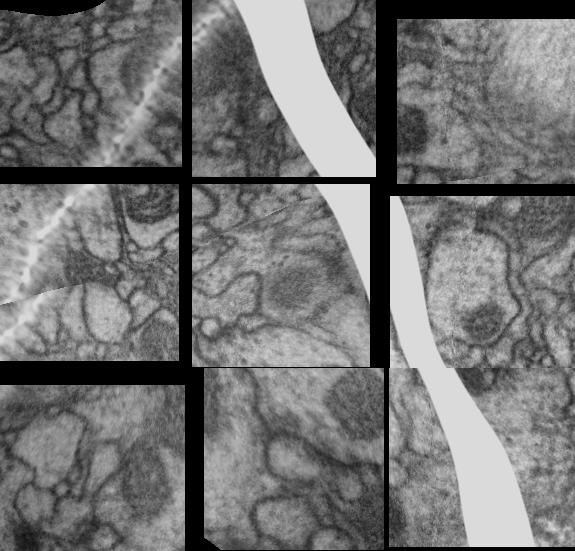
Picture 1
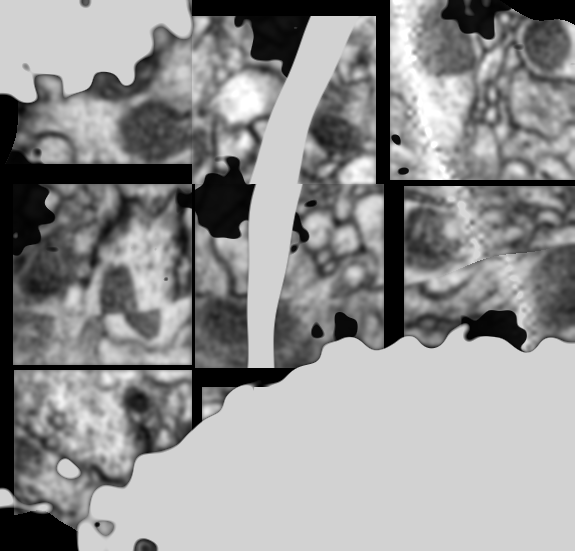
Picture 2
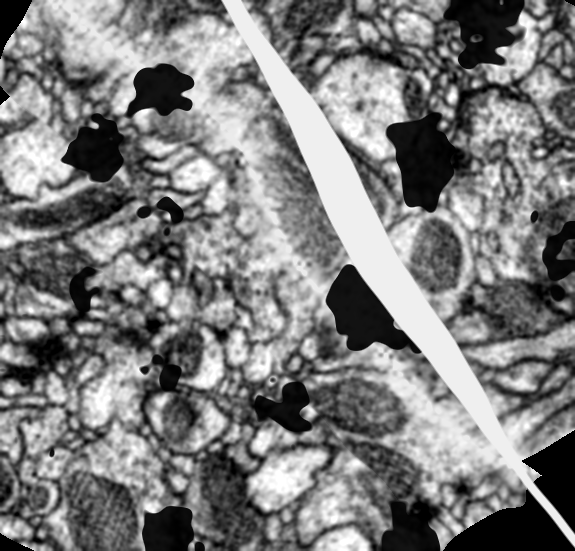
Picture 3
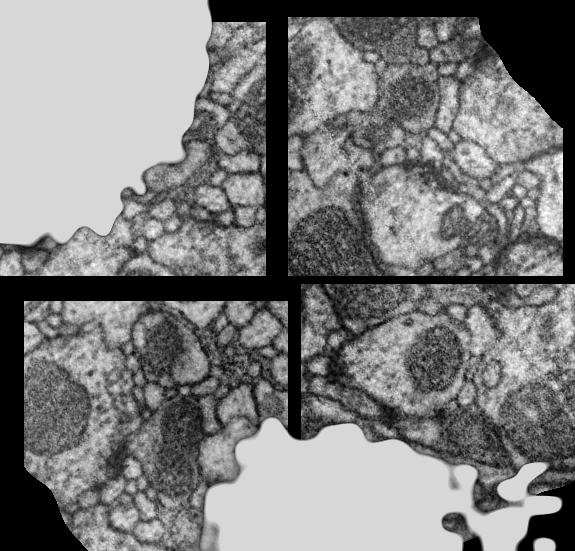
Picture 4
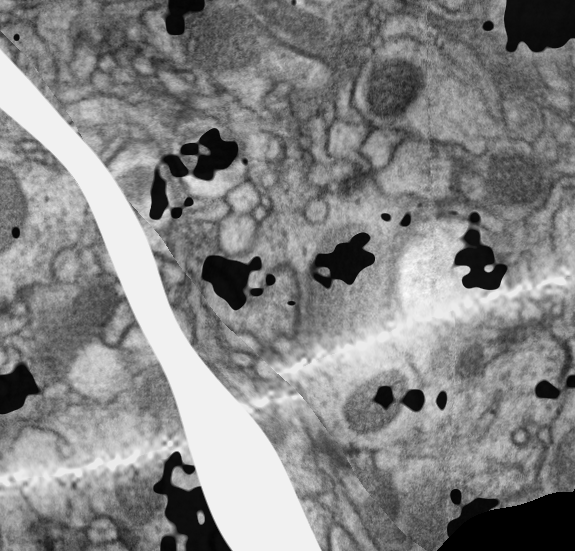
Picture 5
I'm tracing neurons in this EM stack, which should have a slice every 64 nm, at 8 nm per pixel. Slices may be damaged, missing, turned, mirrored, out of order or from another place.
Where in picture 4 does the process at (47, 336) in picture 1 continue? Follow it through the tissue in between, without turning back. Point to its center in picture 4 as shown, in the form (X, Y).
(148, 508)

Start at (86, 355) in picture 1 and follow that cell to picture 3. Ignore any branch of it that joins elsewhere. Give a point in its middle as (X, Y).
(274, 530)

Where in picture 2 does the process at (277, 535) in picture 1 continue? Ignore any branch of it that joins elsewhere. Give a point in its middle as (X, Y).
(52, 158)

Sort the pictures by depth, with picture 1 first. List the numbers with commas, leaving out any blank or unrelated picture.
1, 2, 5, 3, 4

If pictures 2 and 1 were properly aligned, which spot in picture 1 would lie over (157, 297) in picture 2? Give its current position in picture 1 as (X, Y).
(284, 347)

